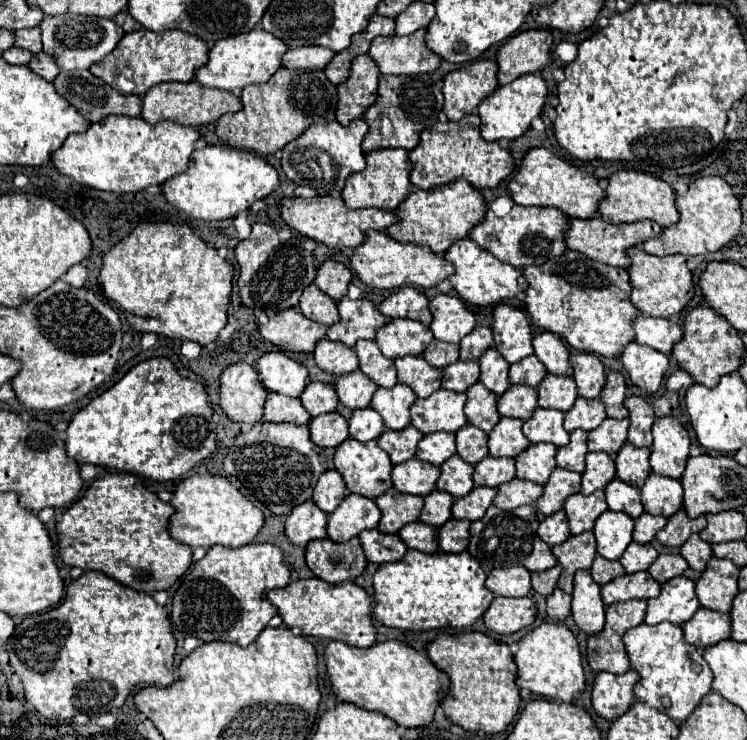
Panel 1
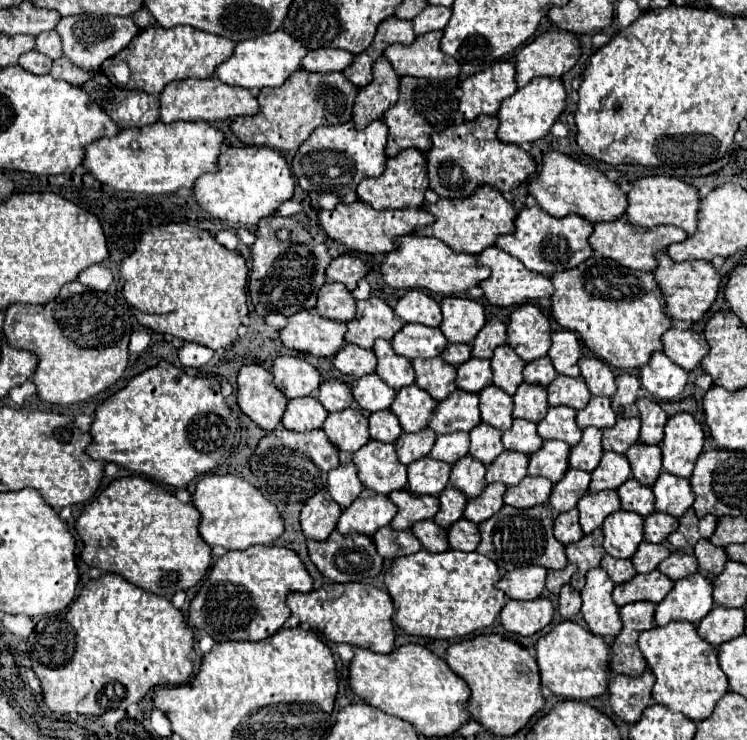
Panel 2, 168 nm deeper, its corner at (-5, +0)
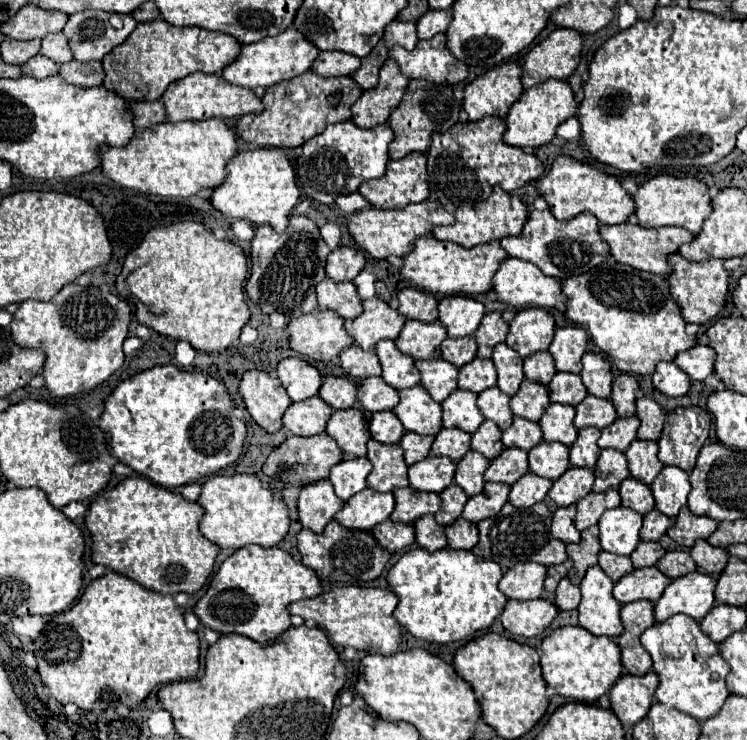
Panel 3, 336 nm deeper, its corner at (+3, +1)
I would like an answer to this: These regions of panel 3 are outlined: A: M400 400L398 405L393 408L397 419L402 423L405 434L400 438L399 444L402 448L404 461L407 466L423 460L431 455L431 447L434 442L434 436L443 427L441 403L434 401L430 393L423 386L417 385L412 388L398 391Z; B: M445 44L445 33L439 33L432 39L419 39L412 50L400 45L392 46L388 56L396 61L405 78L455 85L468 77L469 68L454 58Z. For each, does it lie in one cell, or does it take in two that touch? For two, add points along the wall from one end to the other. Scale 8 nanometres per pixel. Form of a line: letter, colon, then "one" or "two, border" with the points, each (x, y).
A: two, border (405, 431), (415, 431), (433, 436)
B: one

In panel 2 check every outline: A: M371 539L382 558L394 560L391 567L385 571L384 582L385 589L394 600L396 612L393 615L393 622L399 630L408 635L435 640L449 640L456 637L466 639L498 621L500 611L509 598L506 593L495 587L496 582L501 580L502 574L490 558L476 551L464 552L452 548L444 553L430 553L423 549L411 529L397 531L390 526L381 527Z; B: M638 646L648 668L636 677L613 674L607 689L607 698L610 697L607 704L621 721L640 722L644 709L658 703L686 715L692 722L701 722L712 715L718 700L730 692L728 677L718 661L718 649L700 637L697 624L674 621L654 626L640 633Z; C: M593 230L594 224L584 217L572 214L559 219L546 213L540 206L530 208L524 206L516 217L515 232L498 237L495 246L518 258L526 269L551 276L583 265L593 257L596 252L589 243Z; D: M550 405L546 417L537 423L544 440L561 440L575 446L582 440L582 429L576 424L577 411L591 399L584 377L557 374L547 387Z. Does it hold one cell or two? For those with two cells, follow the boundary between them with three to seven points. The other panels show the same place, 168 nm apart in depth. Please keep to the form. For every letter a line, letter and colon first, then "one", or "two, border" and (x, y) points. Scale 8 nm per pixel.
A: two, border (422, 549), (420, 548), (411, 554), (393, 558)
B: two, border (648, 667), (655, 677), (651, 688), (651, 698), (654, 702)
C: one
D: two, border (550, 406), (565, 405), (576, 412)

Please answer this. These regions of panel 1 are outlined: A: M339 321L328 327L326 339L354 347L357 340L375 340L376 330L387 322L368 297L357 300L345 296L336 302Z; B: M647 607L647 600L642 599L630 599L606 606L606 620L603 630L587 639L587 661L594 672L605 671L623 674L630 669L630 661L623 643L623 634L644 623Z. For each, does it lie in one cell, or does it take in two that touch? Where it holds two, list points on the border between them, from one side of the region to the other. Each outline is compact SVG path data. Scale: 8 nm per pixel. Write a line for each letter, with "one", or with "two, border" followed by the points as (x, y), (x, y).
A: one
B: one

